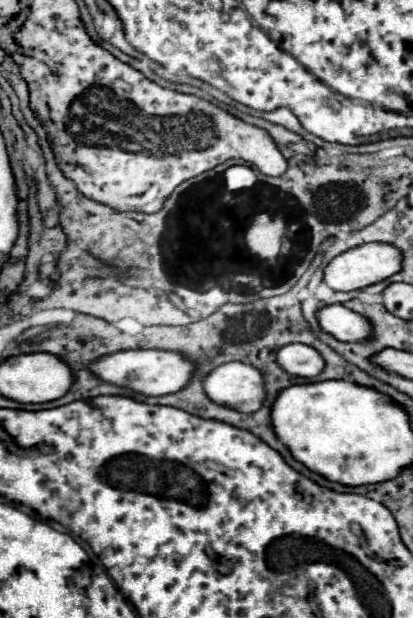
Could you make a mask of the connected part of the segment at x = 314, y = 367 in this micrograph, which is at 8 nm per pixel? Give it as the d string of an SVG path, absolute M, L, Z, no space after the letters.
M306 344L282 346L276 354L276 362L288 374L302 376L302 378L314 378L324 368L322 356L312 346L306 346Z

